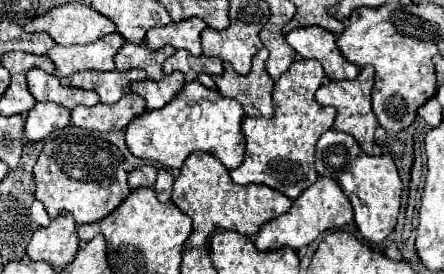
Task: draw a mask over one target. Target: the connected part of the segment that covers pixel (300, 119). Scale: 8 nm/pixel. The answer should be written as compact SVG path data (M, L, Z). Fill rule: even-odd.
M297 59L291 63L273 87L275 117L245 117L241 123L245 135L245 161L231 171L231 179L239 185L261 183L269 185L289 199L297 199L301 191L317 181L315 171L315 143L323 131L333 127L335 109L323 107L315 101L315 91L323 85L325 71L315 59Z

